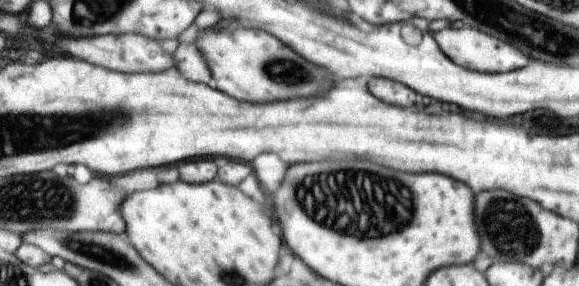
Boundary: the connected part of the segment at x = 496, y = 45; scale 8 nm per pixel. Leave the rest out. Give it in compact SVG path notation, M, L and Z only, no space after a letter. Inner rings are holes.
M464 26L462 29L444 29L431 33L442 54L452 60L463 69L473 70L474 72L484 72L488 74L510 72L527 65L530 61L528 55L522 54L516 47L502 42L499 38L494 38L489 34L483 33L475 28Z

